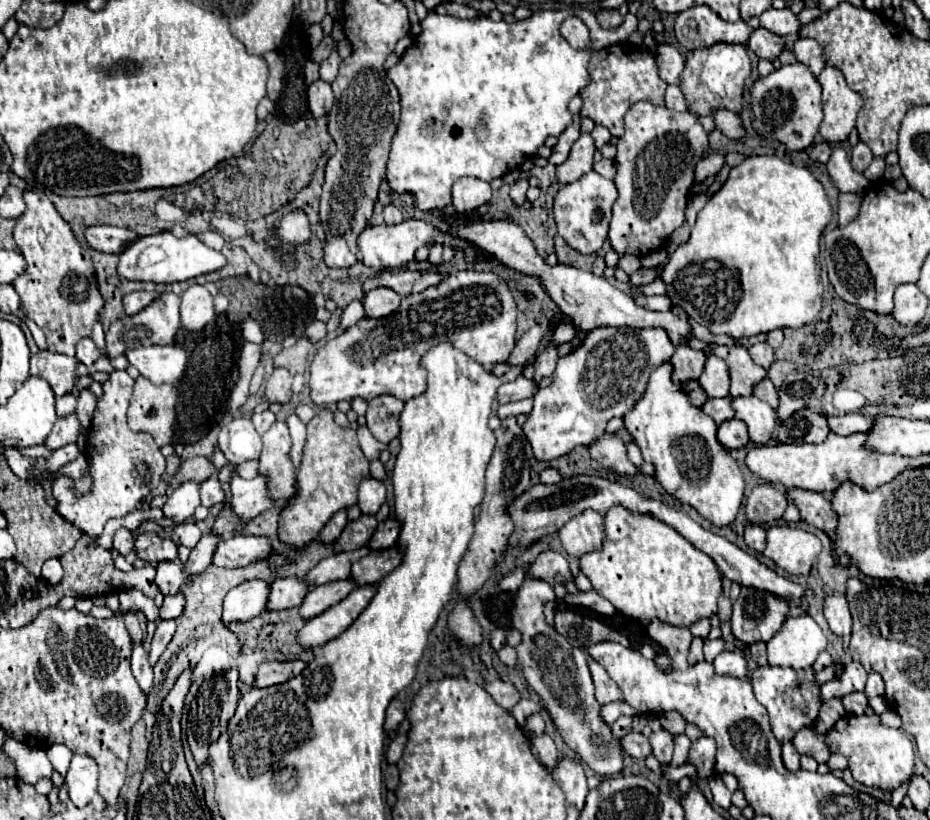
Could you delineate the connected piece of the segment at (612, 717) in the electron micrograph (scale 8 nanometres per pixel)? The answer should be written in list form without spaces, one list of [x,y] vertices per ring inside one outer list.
[[[612,703],[612,705],[604,705],[602,711],[600,711],[600,717],[604,723],[614,723],[620,715],[636,716],[638,711],[634,707],[630,707],[628,703]]]

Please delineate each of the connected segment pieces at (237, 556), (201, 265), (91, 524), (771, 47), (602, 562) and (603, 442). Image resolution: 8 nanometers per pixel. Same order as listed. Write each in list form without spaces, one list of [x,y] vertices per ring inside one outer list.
[[[234,535],[220,541],[214,553],[214,565],[218,567],[246,567],[248,563],[256,563],[266,559],[272,553],[272,541],[268,537],[250,537],[250,535]]]
[[[158,233],[150,237],[140,237],[136,243],[126,247],[126,251],[120,253],[118,273],[130,281],[176,283],[176,281],[188,281],[198,275],[218,271],[224,265],[226,265],[226,257],[220,251],[214,251],[208,245],[204,245],[194,235],[186,239],[178,239],[172,233]]]
[[[112,371],[108,381],[102,385],[104,395],[98,399],[98,407],[94,411],[94,419],[86,437],[86,451],[90,461],[92,489],[88,495],[76,495],[72,491],[72,483],[68,479],[56,479],[52,493],[56,499],[56,511],[78,527],[82,533],[96,538],[102,535],[102,529],[108,519],[124,517],[134,511],[142,499],[150,493],[150,483],[160,483],[164,473],[164,457],[160,447],[148,433],[136,433],[126,423],[126,409],[132,395],[134,379],[126,371]]]
[[[756,29],[752,35],[750,35],[750,41],[748,41],[748,47],[760,57],[760,59],[768,59],[768,61],[774,61],[780,57],[780,53],[786,49],[784,45],[784,39],[776,33],[770,33],[768,29]]]
[[[616,505],[604,515],[604,533],[606,535],[600,551],[590,551],[588,555],[580,557],[580,571],[592,581],[592,589],[608,599],[620,613],[640,619],[644,625],[650,625],[652,619],[660,619],[672,627],[690,627],[718,611],[716,599],[722,589],[720,573],[714,561],[706,553],[698,551],[678,531],[672,531],[672,527],[648,513],[636,513]]]
[[[604,433],[598,441],[590,445],[590,455],[608,471],[614,471],[618,475],[634,475],[638,473],[638,467],[628,459],[626,445],[616,437]]]

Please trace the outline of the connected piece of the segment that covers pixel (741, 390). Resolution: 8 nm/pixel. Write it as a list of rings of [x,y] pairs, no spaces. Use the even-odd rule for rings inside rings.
[[[712,345],[712,355],[722,357],[730,365],[730,395],[736,397],[752,397],[752,387],[760,383],[760,379],[768,377],[768,371],[752,361],[746,347],[722,347]]]

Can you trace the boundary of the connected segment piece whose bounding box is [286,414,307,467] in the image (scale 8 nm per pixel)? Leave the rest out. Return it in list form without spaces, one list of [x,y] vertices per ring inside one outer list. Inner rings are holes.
[[[295,414],[288,417],[286,425],[290,427],[290,437],[292,437],[292,451],[290,451],[290,457],[292,457],[292,463],[296,467],[300,467],[300,459],[302,459],[302,447],[304,447],[304,439],[307,436],[307,429],[304,429],[306,425],[296,418]]]

